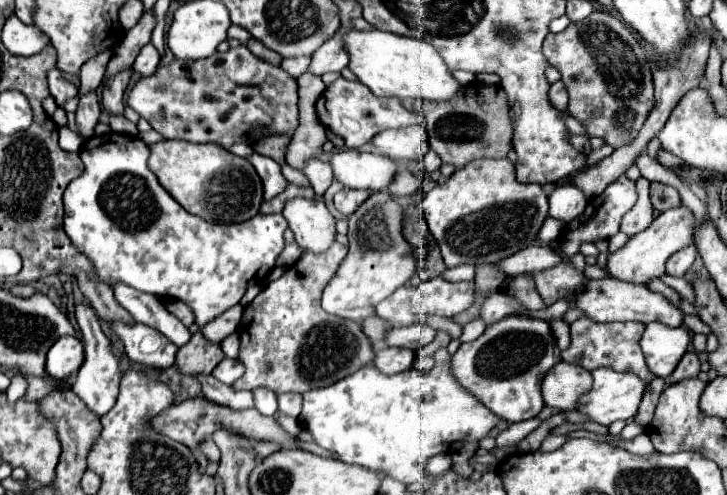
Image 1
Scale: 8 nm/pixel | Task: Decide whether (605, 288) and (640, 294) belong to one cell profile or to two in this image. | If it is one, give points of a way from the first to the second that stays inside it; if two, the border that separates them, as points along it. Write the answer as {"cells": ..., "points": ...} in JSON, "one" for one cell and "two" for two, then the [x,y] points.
{"cells":"one","points":[[623,292]]}

